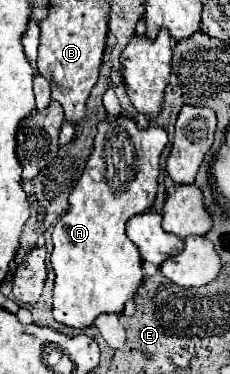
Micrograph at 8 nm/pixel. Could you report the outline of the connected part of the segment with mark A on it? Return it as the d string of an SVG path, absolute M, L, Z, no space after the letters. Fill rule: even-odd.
M118 117L116 121L106 119L98 125L98 135L94 139L94 153L86 163L82 177L78 179L72 195L70 209L56 223L52 231L54 249L52 249L52 269L56 273L54 283L54 301L52 315L58 323L70 329L86 329L94 325L96 317L102 313L122 313L124 305L134 299L138 287L142 285L142 257L134 243L126 237L126 221L138 213L144 213L152 207L158 191L160 175L160 155L168 143L166 131L150 125L140 131L136 123L128 117Z

